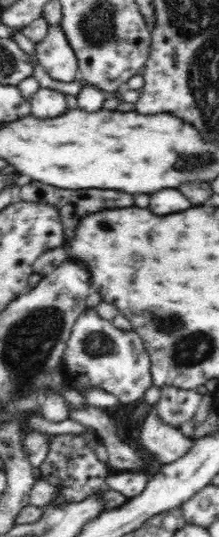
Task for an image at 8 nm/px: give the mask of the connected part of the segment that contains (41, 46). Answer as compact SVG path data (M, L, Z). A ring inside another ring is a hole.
M49 25L47 37L35 46L36 60L56 81L79 79L76 54L59 25Z

